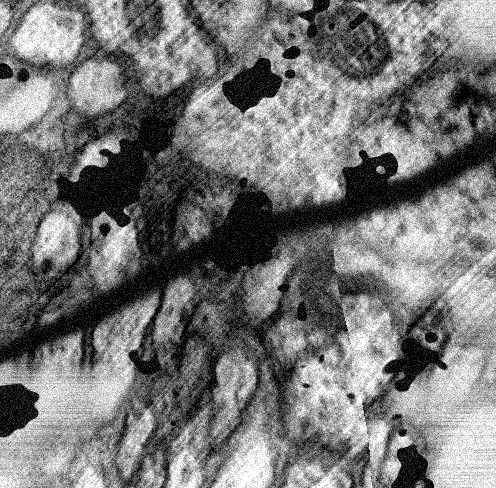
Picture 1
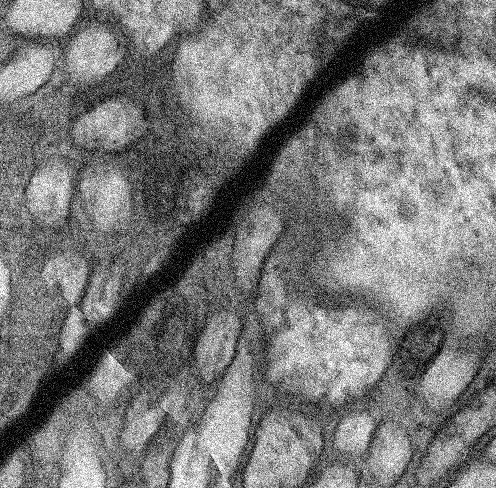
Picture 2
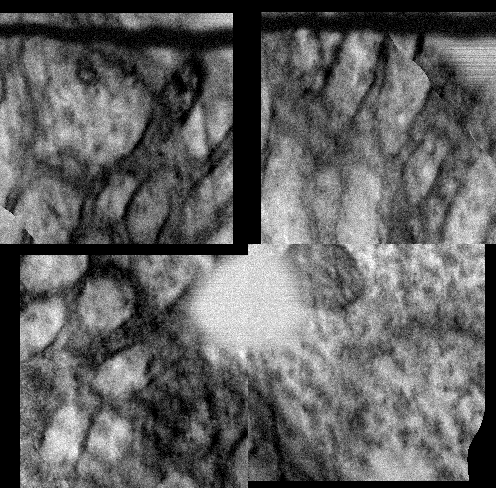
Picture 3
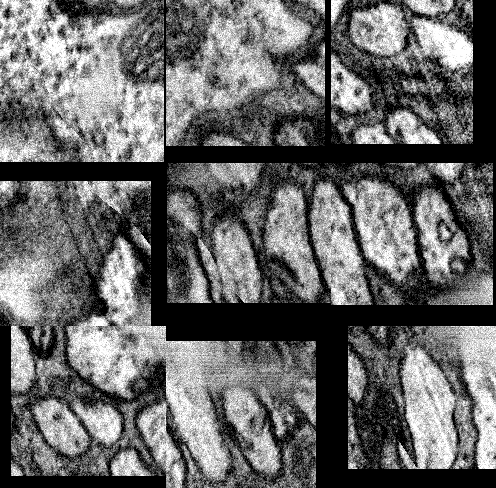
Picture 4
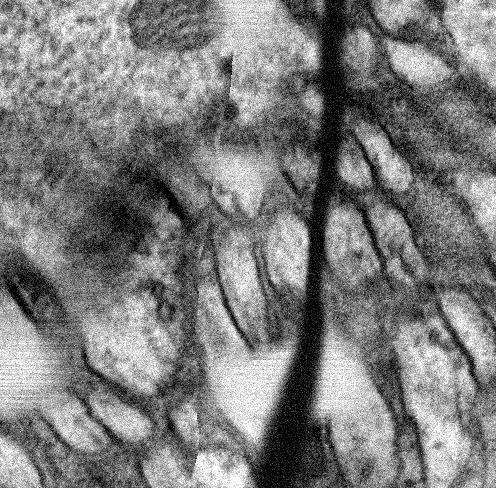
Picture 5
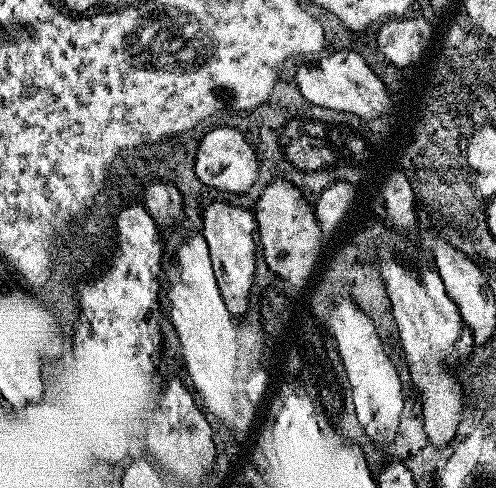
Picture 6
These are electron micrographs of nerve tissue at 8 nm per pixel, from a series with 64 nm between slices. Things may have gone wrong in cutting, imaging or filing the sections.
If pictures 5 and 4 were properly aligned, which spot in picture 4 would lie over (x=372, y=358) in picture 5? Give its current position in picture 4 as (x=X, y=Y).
(x=429, y=333)

